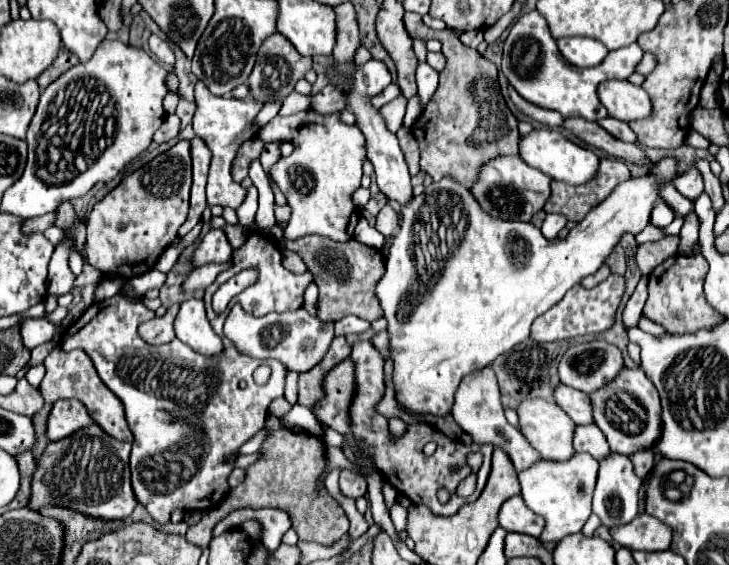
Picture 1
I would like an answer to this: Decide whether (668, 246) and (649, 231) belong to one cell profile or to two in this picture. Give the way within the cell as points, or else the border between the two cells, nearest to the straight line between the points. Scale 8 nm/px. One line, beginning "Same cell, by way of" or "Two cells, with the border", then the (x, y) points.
Two cells, with the border (639, 245), (646, 242), (662, 239), (663, 235)

